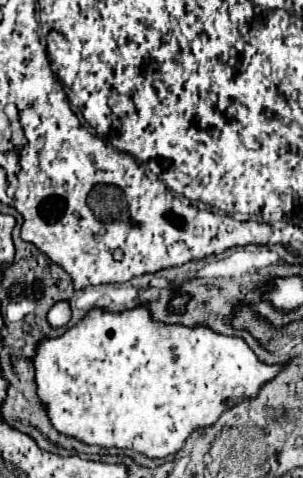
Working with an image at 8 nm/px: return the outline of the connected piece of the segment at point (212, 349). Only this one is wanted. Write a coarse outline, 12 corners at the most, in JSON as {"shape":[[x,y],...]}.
{"shape":[[93,307],[41,339],[61,435],[149,459],[287,367]]}

